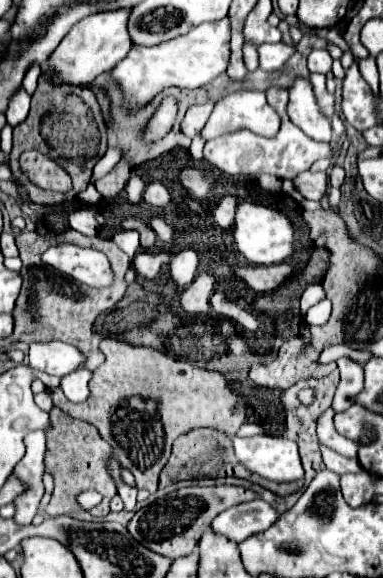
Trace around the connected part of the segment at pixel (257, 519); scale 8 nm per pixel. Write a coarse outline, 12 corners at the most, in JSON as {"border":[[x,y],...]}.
{"border":[[253,499],[219,513],[211,529],[239,543],[269,527],[277,511]]}

